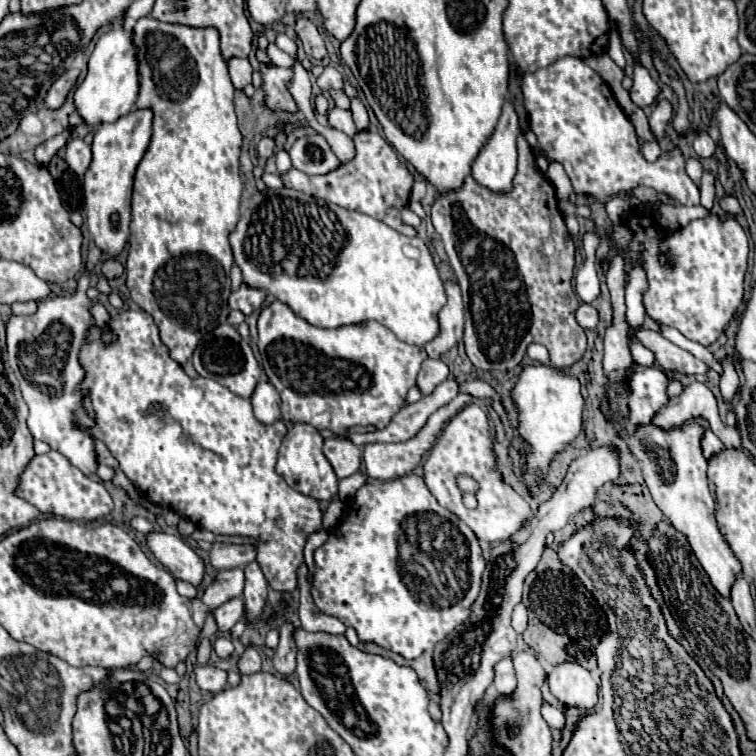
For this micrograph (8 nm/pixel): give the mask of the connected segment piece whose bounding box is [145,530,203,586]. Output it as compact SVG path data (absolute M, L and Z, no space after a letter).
M149 532L145 534L145 544L153 552L153 556L179 580L191 582L199 586L203 580L203 562L195 554L191 546L187 546L179 536L165 532Z

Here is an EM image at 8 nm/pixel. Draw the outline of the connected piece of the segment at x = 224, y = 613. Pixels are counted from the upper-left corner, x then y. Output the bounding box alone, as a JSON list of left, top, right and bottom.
[213,598,245,632]

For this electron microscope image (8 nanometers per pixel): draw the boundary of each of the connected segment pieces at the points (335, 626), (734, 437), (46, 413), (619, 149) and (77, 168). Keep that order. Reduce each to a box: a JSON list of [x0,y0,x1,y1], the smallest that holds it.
[[299,564,345,634],[653,382,741,448],[7,276,97,476],[521,58,700,206],[65,138,93,178]]

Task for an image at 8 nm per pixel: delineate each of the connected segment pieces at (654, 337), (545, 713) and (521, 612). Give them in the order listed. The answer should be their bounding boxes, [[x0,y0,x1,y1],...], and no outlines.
[[631,328,707,376],[541,700,565,730],[513,604,527,634]]

